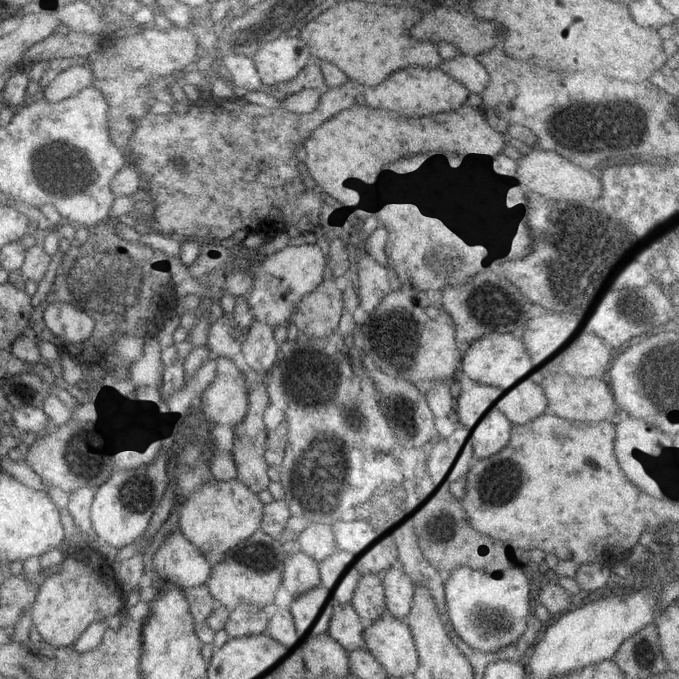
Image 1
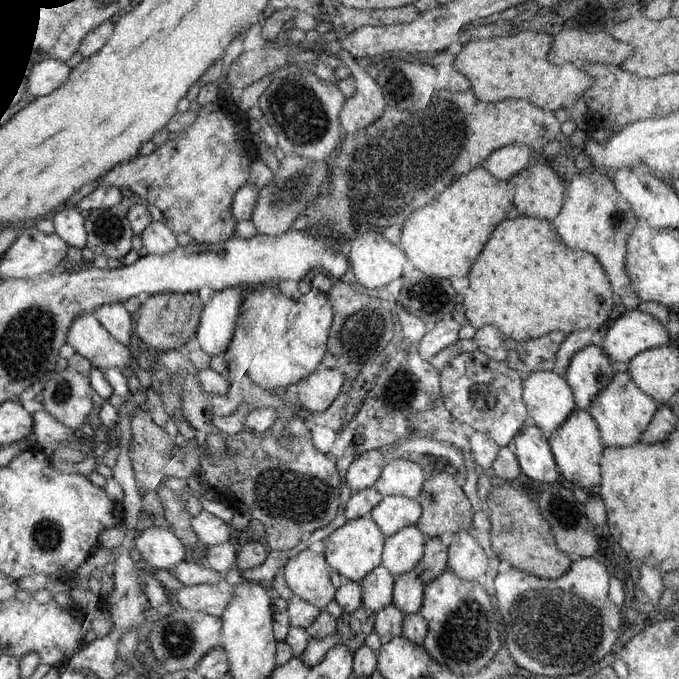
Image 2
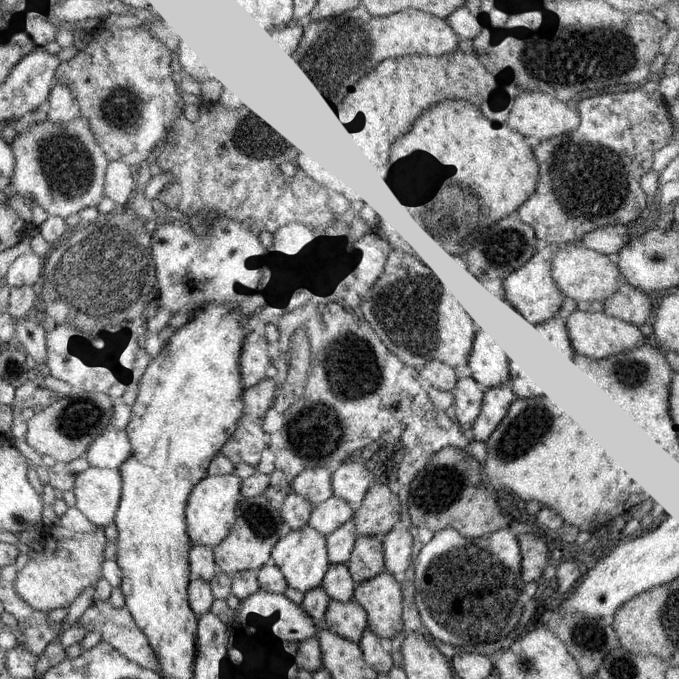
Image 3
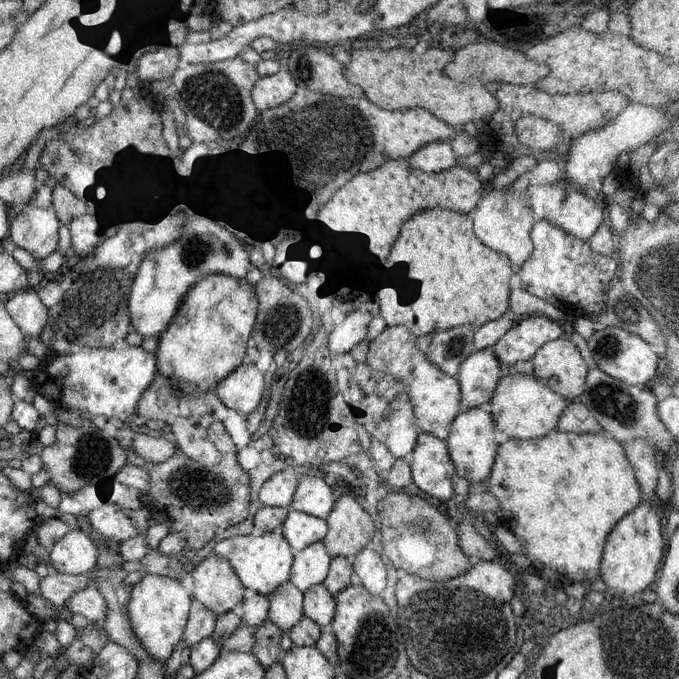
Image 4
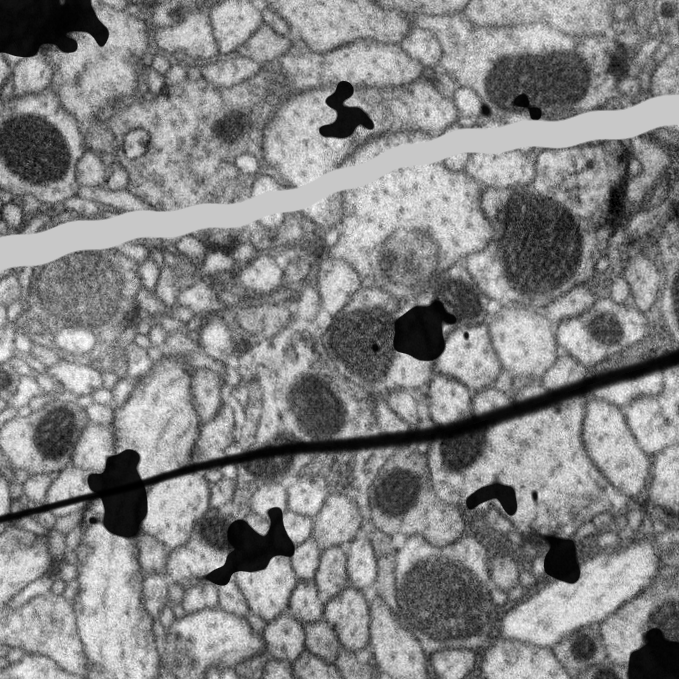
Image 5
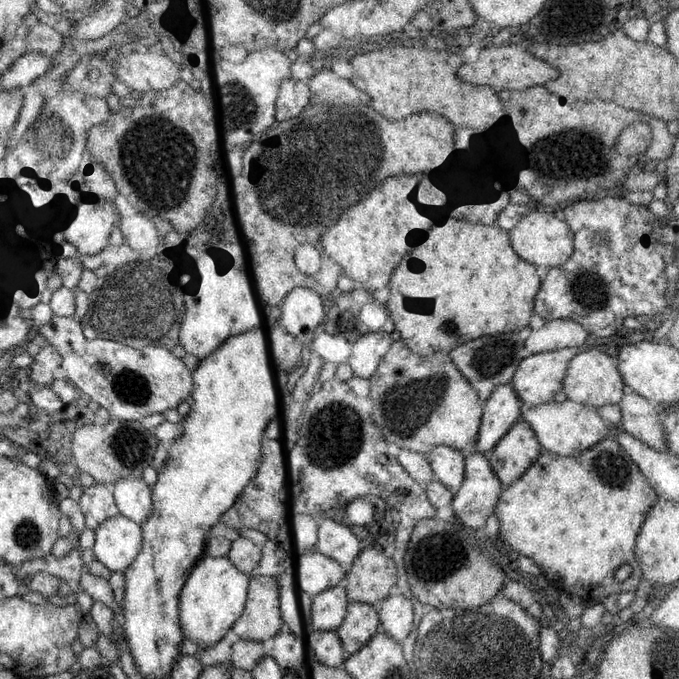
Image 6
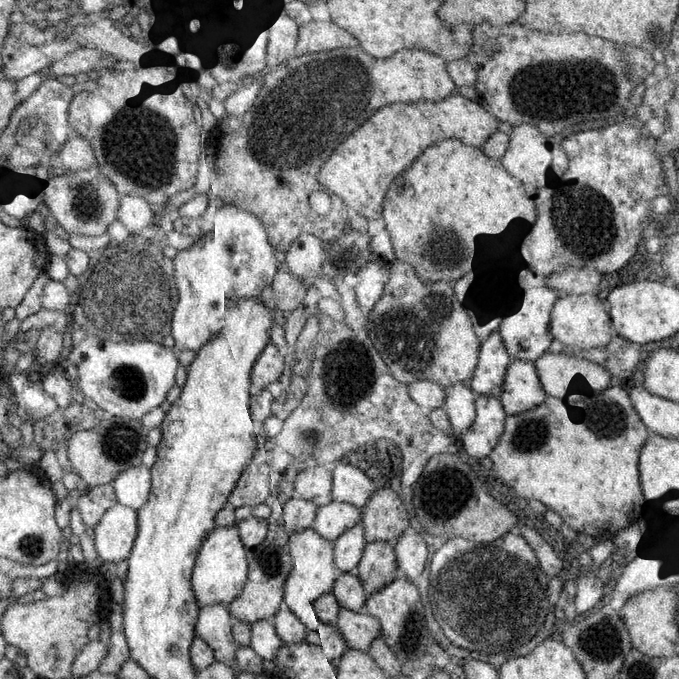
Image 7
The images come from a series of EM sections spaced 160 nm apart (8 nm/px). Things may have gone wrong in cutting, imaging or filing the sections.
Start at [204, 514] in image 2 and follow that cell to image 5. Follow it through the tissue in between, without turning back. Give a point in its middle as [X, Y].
[95, 449]

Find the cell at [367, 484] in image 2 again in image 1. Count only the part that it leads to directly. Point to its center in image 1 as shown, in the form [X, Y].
[318, 542]

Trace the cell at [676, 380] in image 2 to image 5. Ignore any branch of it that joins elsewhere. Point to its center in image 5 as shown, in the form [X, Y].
[525, 344]

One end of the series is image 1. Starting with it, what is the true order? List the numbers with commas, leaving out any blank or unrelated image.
1, 5, 3, 7, 6, 4, 2

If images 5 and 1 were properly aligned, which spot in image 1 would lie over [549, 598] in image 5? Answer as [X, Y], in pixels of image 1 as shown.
[598, 609]

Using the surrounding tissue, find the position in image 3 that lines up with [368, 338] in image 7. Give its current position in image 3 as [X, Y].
[370, 324]

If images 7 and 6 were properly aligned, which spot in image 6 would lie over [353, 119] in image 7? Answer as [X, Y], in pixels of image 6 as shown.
[354, 181]

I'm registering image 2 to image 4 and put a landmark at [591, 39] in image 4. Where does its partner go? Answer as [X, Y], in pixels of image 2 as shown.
[662, 22]

